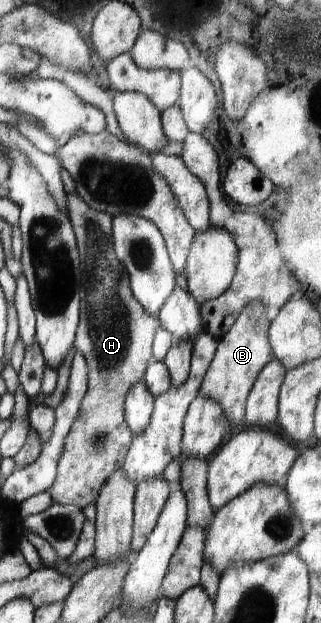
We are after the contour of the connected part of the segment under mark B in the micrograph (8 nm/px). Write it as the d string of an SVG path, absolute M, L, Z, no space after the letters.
M255 301L239 314L237 320L223 338L218 340L216 352L207 374L203 378L199 396L213 398L223 408L225 420L230 428L237 428L243 422L243 412L251 388L254 386L261 370L275 357L268 340L268 329L271 327L271 315L263 304Z

